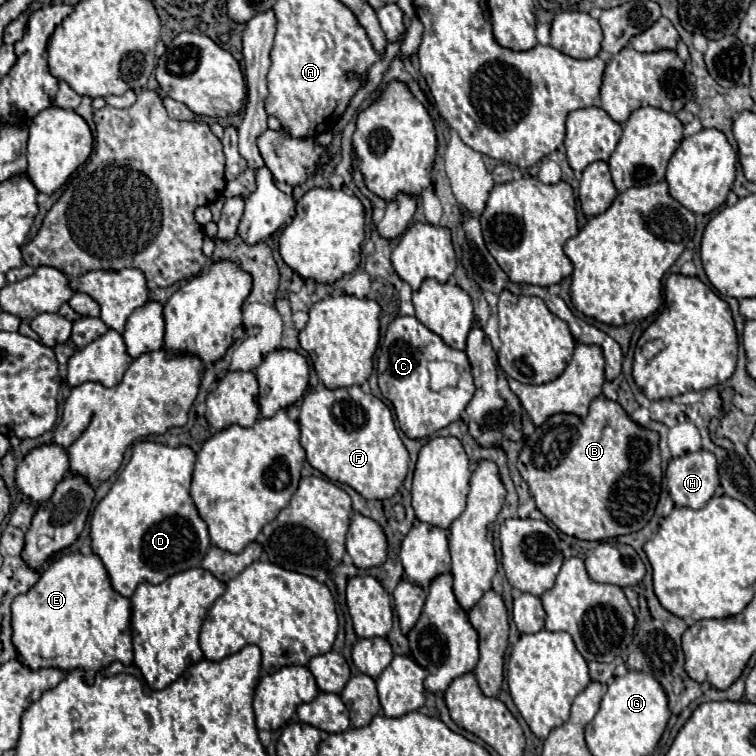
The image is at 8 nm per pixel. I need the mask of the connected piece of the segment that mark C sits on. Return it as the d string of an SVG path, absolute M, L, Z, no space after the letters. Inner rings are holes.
M396 317L380 345L380 357L378 357L378 385L380 391L390 403L394 405L400 429L410 437L410 439L422 439L430 437L438 429L450 425L452 421L460 419L464 415L464 409L468 401L474 395L474 379L472 379L472 369L466 351L454 349L444 343L442 337L438 337L434 331L424 327L416 317ZM428 361L448 361L458 365L460 377L454 385L432 393L428 387L430 375L426 369Z

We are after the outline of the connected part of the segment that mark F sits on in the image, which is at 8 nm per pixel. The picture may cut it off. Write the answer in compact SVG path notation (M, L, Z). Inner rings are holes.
M358 385L338 389L314 389L304 395L300 405L300 443L306 449L308 463L326 475L330 481L338 481L354 487L366 499L388 499L394 497L408 473L408 451L398 437L392 411L372 393L364 393Z

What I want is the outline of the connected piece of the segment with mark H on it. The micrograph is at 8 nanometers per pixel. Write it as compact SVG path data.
M706 449L676 457L666 469L666 479L678 507L700 509L720 485L716 457Z

